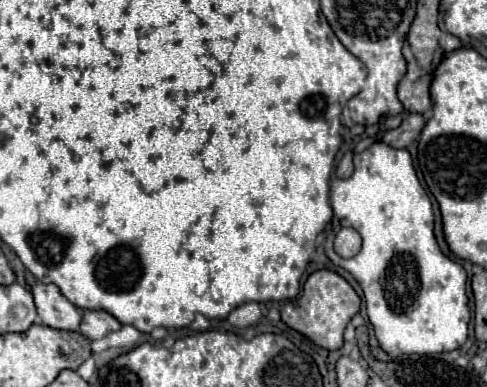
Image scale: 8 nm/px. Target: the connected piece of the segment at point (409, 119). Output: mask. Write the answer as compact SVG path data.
M407 114L407 116L403 116L403 122L397 128L385 132L383 142L387 142L389 146L395 146L395 148L407 148L421 134L423 126L425 126L423 116Z

